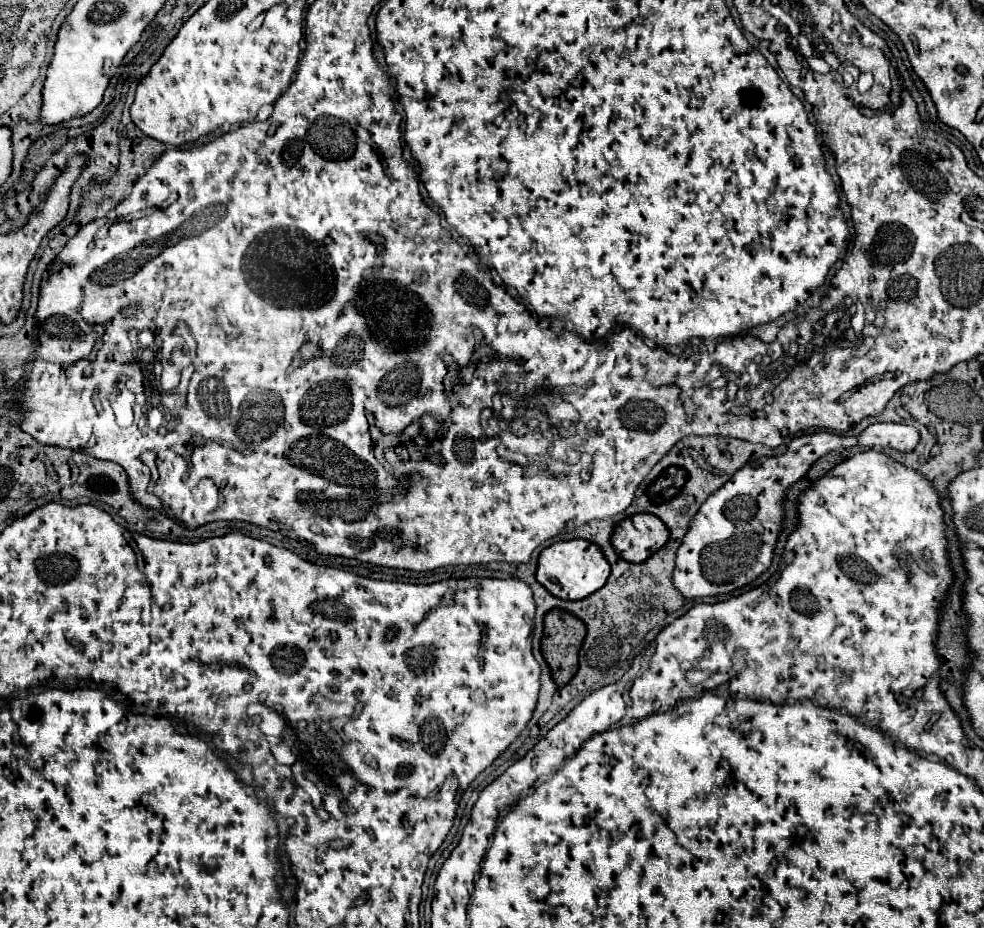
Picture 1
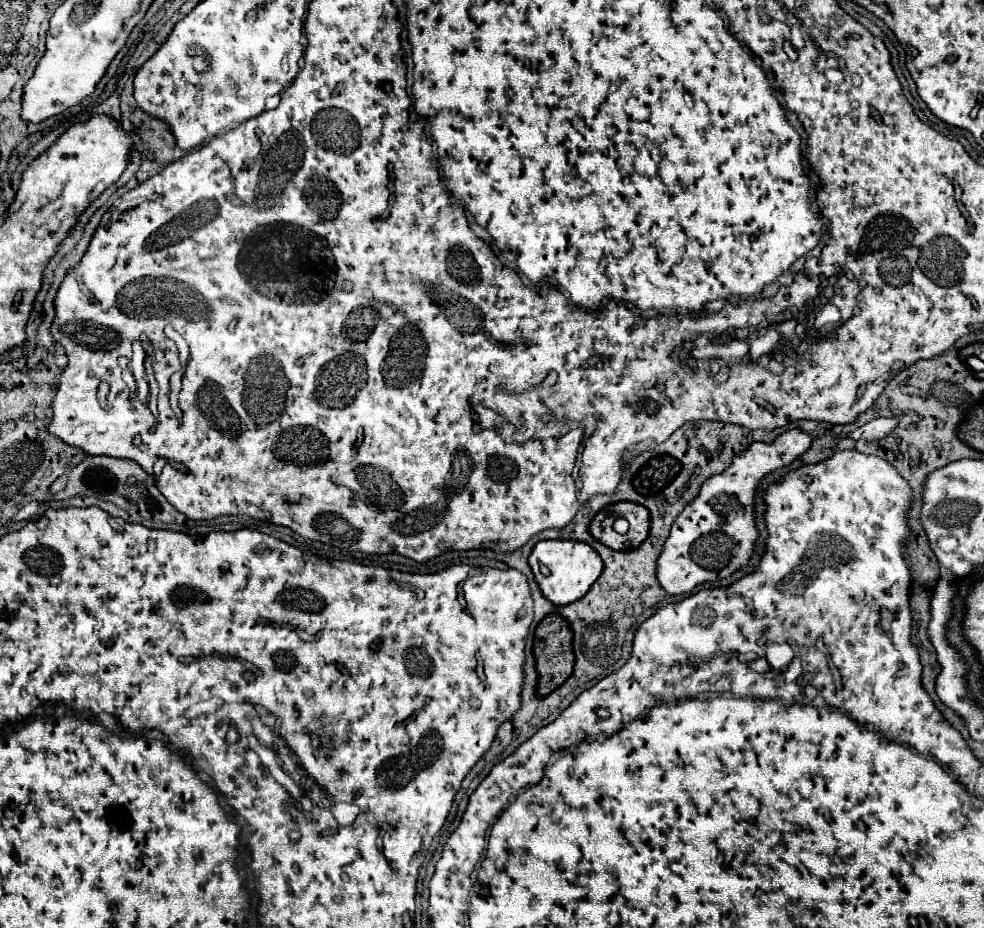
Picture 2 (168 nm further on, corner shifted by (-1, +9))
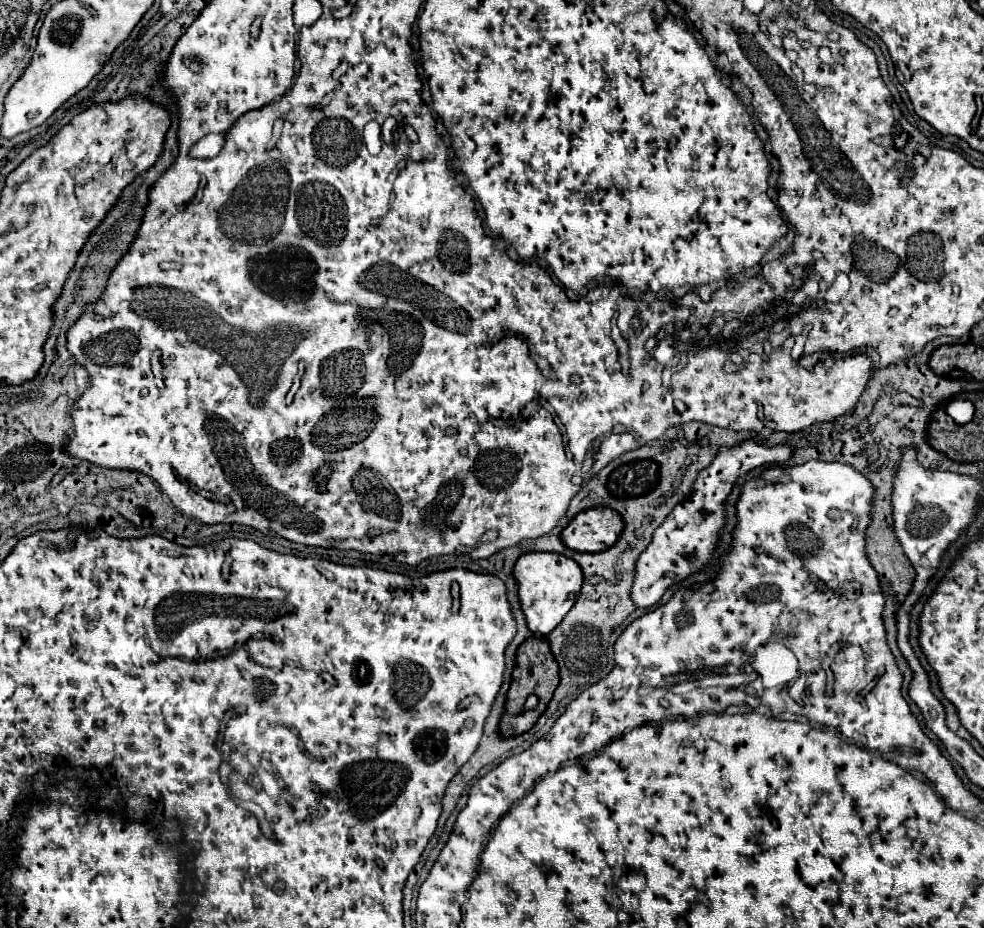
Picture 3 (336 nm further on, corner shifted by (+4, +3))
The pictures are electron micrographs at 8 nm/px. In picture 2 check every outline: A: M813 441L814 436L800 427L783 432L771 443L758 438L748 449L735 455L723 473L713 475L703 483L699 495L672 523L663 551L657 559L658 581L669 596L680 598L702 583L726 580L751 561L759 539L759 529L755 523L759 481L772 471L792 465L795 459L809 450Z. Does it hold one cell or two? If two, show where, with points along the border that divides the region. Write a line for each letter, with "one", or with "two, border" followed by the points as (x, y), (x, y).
A: one

